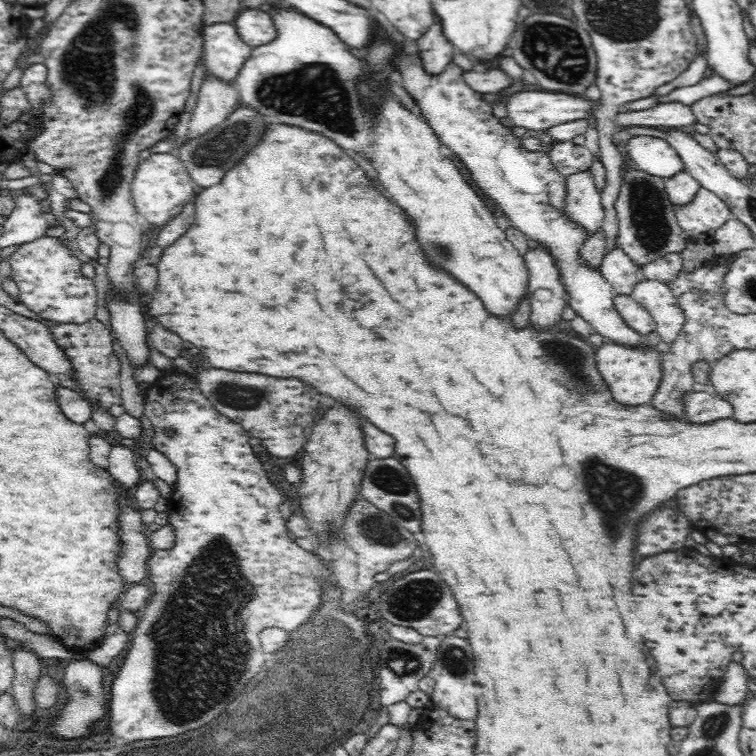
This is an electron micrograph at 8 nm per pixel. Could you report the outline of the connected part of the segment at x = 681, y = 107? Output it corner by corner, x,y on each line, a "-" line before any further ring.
668,102
668,104
660,104
655,108
650,108
650,110
638,112
618,112
615,118
615,124
619,130
633,126
678,127
695,125
696,123
697,119
691,108
680,102

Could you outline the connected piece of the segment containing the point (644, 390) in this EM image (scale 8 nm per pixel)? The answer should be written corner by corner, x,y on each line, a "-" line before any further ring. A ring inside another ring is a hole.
612,342
596,347
594,358
600,379
612,392
612,398
624,406
648,405
662,378
661,363
655,348
634,349

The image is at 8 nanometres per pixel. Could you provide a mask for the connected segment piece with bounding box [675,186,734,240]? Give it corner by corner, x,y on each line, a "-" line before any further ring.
700,187
692,204
675,210
678,225
690,236
705,240
733,217
730,207
711,190

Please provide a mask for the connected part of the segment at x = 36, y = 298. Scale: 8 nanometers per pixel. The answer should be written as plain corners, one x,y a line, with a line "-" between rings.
40,237
17,245
9,258
11,278
18,286
18,300
37,315
53,324
80,324
96,316
96,285
81,272
83,262
57,237

